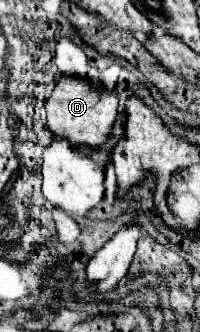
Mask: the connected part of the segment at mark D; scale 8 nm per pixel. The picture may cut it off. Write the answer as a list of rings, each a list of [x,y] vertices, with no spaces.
[[[60,77],[50,99],[46,101],[46,125],[54,137],[70,141],[72,147],[88,145],[92,149],[102,147],[112,135],[112,125],[116,121],[118,97],[114,91],[104,91],[92,87],[88,81],[78,77]]]

